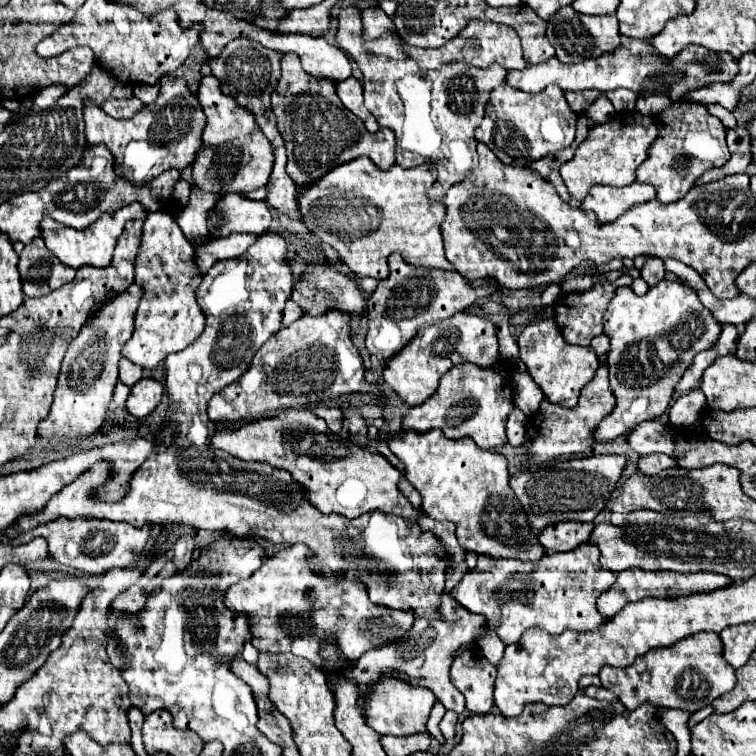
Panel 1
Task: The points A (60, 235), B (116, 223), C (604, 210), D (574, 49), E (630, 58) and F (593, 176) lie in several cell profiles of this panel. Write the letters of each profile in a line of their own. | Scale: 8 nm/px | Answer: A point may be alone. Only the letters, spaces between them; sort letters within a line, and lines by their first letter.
A B
C
D
E
F

